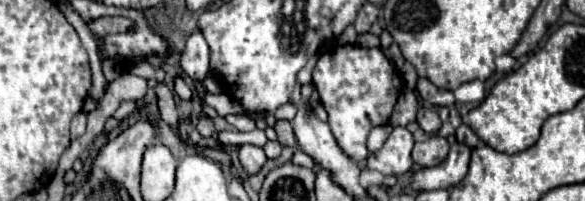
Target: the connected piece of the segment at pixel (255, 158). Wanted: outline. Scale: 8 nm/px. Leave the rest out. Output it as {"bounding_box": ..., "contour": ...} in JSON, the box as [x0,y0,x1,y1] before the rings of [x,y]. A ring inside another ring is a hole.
{"bounding_box":[239,144,267,174],"contour":[[[243,144],[239,148],[239,160],[243,164],[243,168],[247,170],[247,174],[255,174],[261,170],[261,166],[265,164],[267,156],[263,154],[263,150],[259,146],[253,144]]]}

